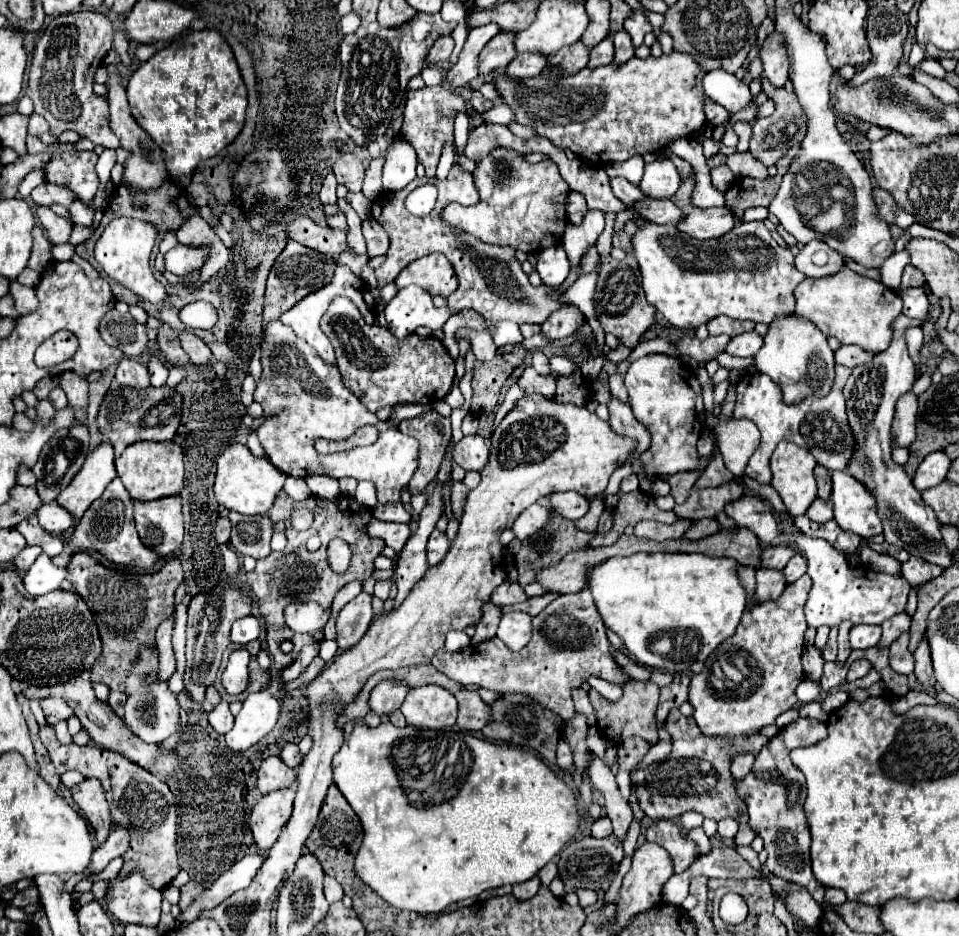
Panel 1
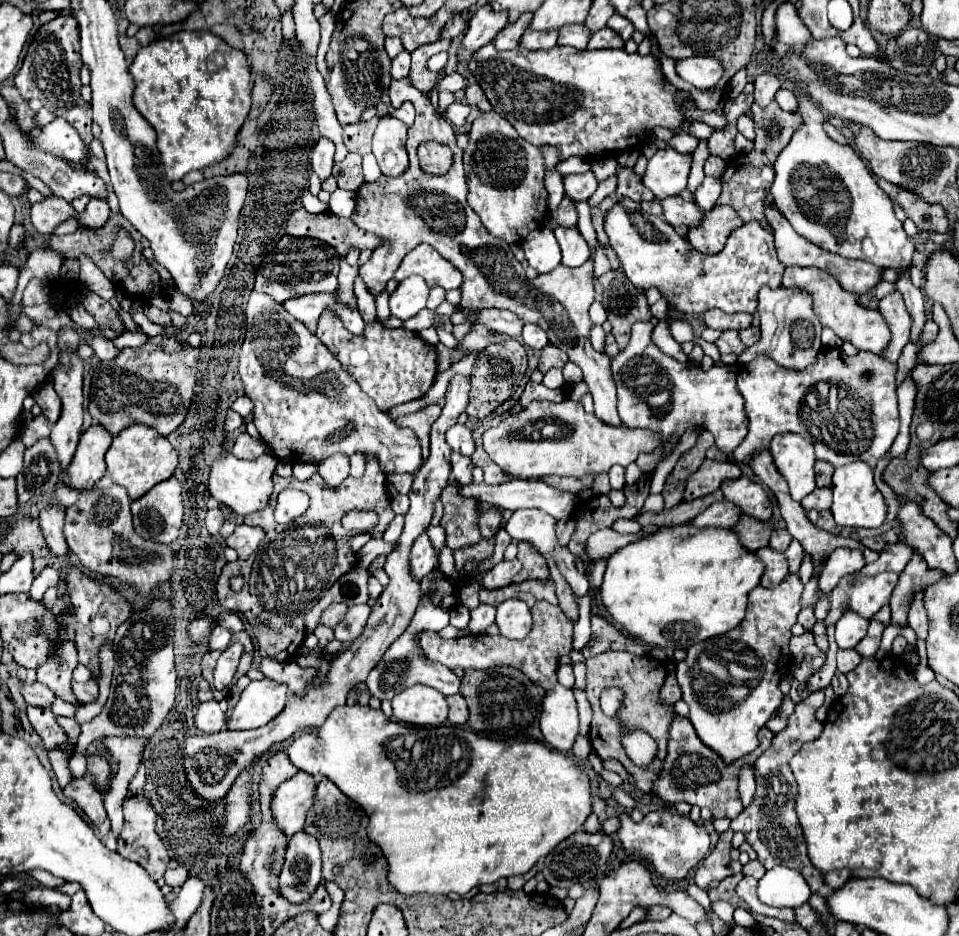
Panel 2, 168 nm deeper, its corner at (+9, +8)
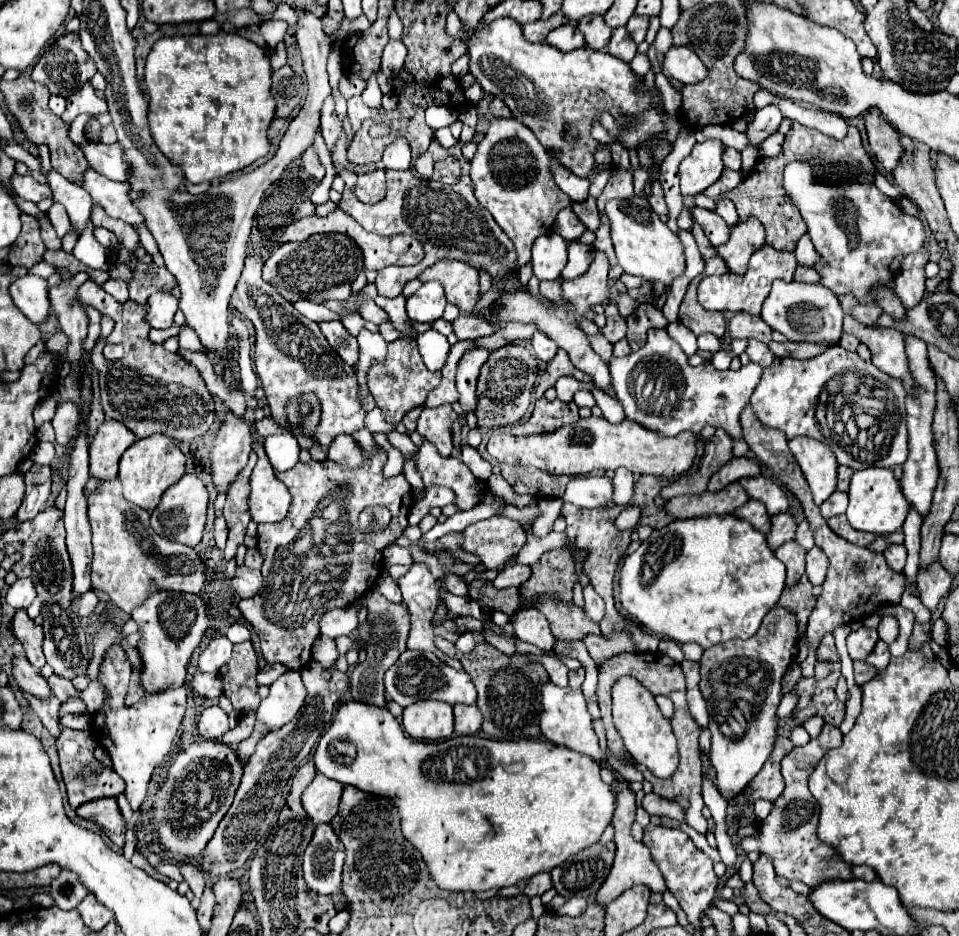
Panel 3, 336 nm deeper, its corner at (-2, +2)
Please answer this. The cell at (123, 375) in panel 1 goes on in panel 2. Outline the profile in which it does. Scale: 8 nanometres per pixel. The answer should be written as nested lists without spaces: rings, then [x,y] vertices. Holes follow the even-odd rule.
[[[86,336],[86,338],[88,338],[88,342],[90,342],[90,346],[94,348],[94,354],[96,354],[102,362],[116,358],[118,352],[120,352],[120,350],[114,348],[114,344],[112,344],[110,340],[106,340],[106,338],[96,338],[96,336]]]

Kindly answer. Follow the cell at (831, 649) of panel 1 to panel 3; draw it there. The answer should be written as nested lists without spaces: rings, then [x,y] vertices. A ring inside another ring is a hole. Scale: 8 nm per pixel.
[[[825,634],[817,648],[817,662],[839,662],[839,654],[833,642],[833,634]]]

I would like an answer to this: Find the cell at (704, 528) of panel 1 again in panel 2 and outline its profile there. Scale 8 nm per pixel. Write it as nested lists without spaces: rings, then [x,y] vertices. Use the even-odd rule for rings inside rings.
[[[718,502],[714,506],[708,506],[702,514],[698,514],[692,520],[692,526],[696,528],[730,528],[734,522],[738,522],[740,510],[732,502]]]

